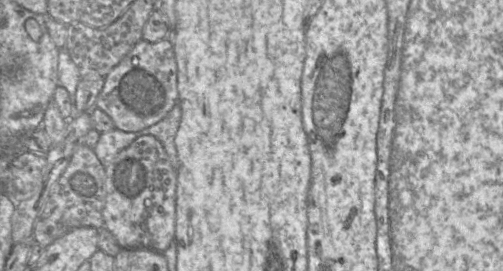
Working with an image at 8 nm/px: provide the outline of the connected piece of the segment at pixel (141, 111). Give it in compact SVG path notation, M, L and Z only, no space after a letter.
M170 38L158 42L142 39L104 78L104 85L97 97L95 107L112 119L116 129L138 132L160 122L177 103L177 63Z

